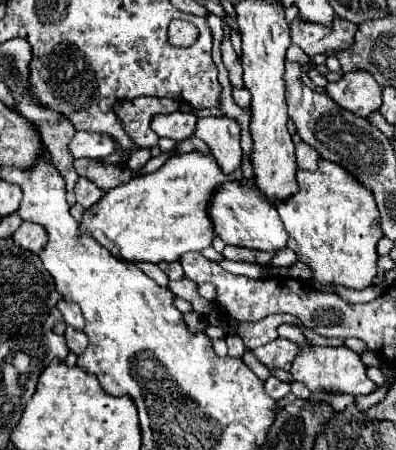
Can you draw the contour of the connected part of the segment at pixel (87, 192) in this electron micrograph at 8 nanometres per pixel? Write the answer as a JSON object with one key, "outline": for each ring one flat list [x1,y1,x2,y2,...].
{"outline":[[78,177,76,187,74,187,74,195,76,195,76,203,78,205,82,205,84,209,90,209,92,205,96,205,102,199,104,191,98,189,90,179]]}

